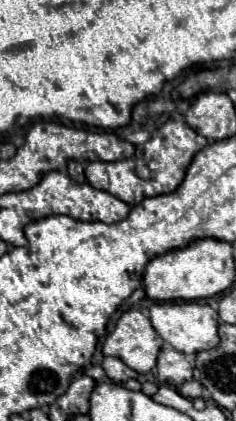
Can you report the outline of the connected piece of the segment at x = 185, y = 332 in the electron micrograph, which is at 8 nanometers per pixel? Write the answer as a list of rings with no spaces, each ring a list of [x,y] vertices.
[[[162,302],[154,304],[150,308],[150,320],[154,330],[166,340],[174,350],[182,354],[198,354],[202,350],[212,350],[220,344],[218,338],[218,312],[210,308],[208,304],[196,304],[196,302]]]

